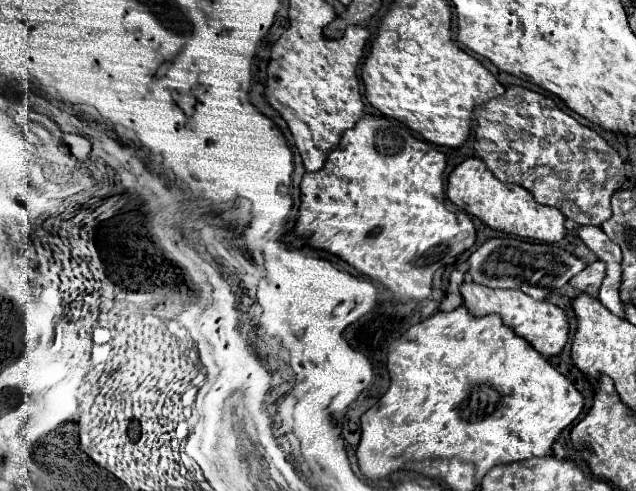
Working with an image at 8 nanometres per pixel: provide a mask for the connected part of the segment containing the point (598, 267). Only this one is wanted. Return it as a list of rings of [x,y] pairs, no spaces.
[[[596,260],[594,264],[588,264],[582,272],[578,272],[568,284],[572,288],[576,288],[576,290],[580,290],[580,292],[584,292],[584,294],[588,294],[592,298],[596,298],[598,296],[598,288],[600,288],[600,284],[604,280],[604,272],[606,272],[604,262]]]

